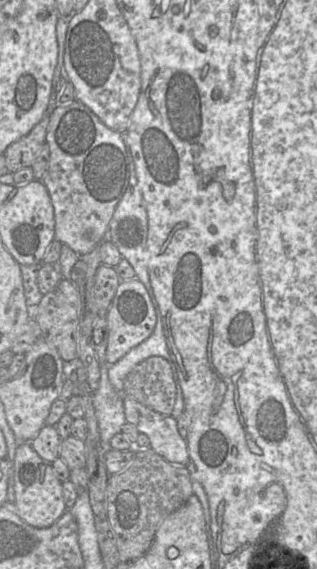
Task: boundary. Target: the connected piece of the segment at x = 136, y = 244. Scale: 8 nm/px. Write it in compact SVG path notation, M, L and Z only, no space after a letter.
M132 173L129 186L121 200L118 202L113 216L109 222L105 240L114 244L123 259L127 260L136 272L136 279L144 284L155 308L156 319L161 318L159 308L150 284L147 265L147 241L148 217L141 190L137 184L135 173Z

